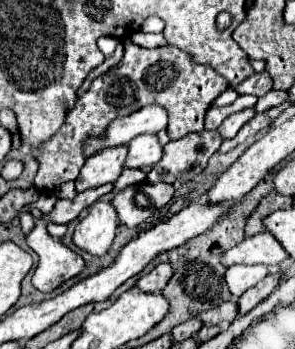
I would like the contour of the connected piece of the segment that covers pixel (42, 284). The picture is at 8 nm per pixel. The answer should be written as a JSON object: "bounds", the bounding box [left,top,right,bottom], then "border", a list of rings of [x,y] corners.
{"bounds":[26,219,86,293],"border":[[[40,219],[34,223],[34,229],[28,233],[26,241],[28,247],[38,255],[32,285],[42,293],[54,291],[58,285],[62,285],[62,281],[78,275],[86,265],[78,253],[64,247],[58,239],[50,237],[44,221]]]}

